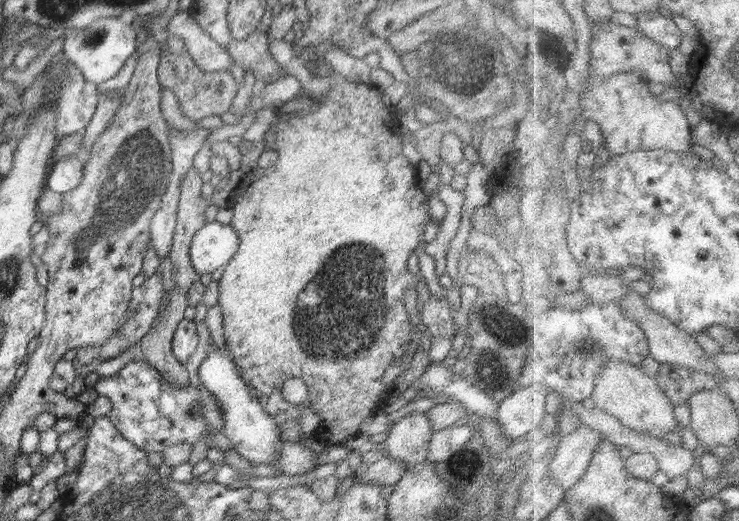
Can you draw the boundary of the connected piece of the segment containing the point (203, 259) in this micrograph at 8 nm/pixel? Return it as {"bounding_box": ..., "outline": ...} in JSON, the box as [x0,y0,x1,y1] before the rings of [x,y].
{"bounding_box":[189,222,238,275],"outline":[[[218,222],[206,223],[193,237],[189,258],[199,275],[213,273],[233,259],[238,249],[236,230]]]}

